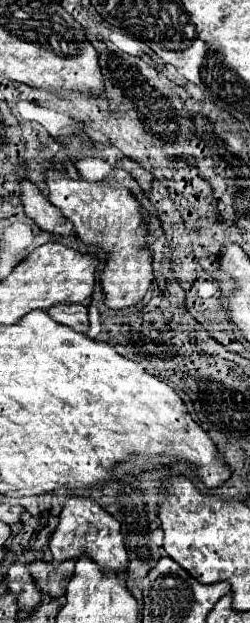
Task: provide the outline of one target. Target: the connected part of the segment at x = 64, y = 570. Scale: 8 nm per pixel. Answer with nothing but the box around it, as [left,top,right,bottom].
[29,561,75,599]

